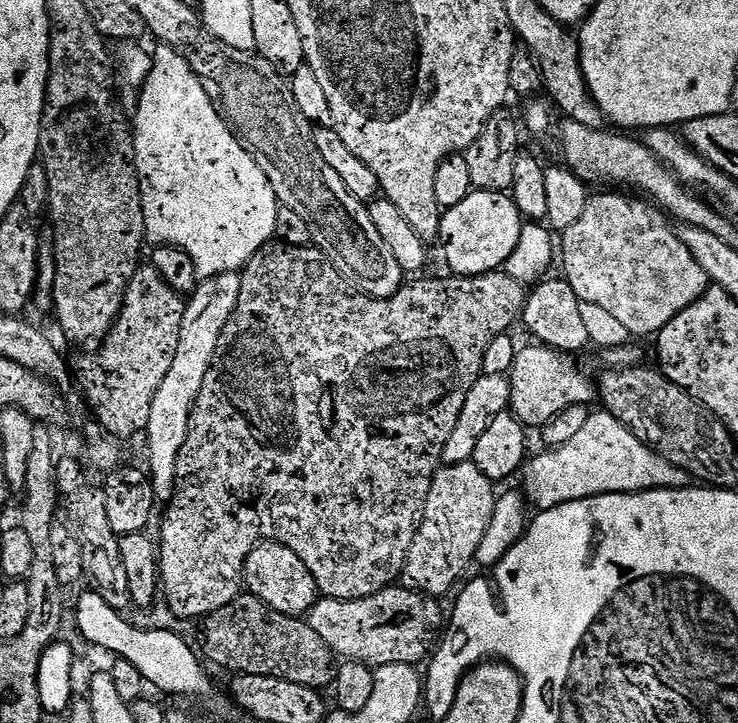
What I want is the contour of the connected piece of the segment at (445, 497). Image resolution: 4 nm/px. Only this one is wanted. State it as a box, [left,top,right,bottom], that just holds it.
[403,463,498,598]

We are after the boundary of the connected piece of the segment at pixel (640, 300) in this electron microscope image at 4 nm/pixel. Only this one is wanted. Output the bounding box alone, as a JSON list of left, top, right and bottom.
[562,195,710,338]

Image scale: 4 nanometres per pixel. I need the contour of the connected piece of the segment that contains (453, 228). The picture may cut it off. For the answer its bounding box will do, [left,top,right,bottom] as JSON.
[440,190,526,276]

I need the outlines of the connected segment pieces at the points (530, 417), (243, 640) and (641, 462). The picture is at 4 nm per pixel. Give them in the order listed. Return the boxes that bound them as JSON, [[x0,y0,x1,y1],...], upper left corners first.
[[510,346,598,429],[203,594,338,690],[523,410,690,510]]

